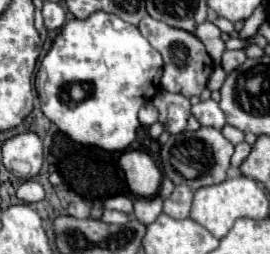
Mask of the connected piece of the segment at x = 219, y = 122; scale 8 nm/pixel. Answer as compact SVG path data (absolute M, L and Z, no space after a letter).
M214 100L198 102L196 106L192 106L192 114L202 126L212 126L212 128L218 128L218 130L222 130L226 126L224 114Z

